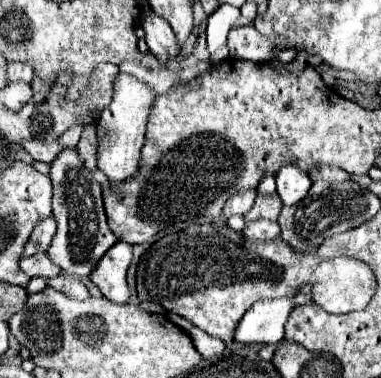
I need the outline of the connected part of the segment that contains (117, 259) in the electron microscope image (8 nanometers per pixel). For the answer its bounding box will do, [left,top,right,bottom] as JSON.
[91,243,133,303]

